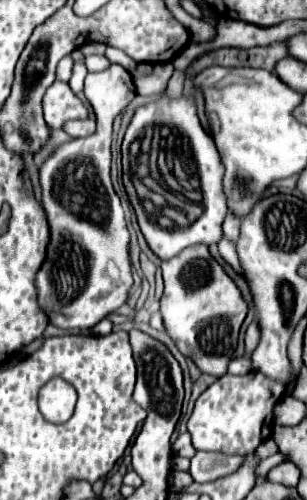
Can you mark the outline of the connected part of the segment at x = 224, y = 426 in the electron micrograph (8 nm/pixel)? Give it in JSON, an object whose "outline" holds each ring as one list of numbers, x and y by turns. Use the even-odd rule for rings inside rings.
{"outline":[[248,372,244,376,226,374,218,378,210,388,206,388,196,400,194,412,186,424,186,430,192,436,192,446,196,450,206,452,222,452,222,454,250,454,272,434,272,410,276,402,284,396,286,386,266,378,260,372]]}

